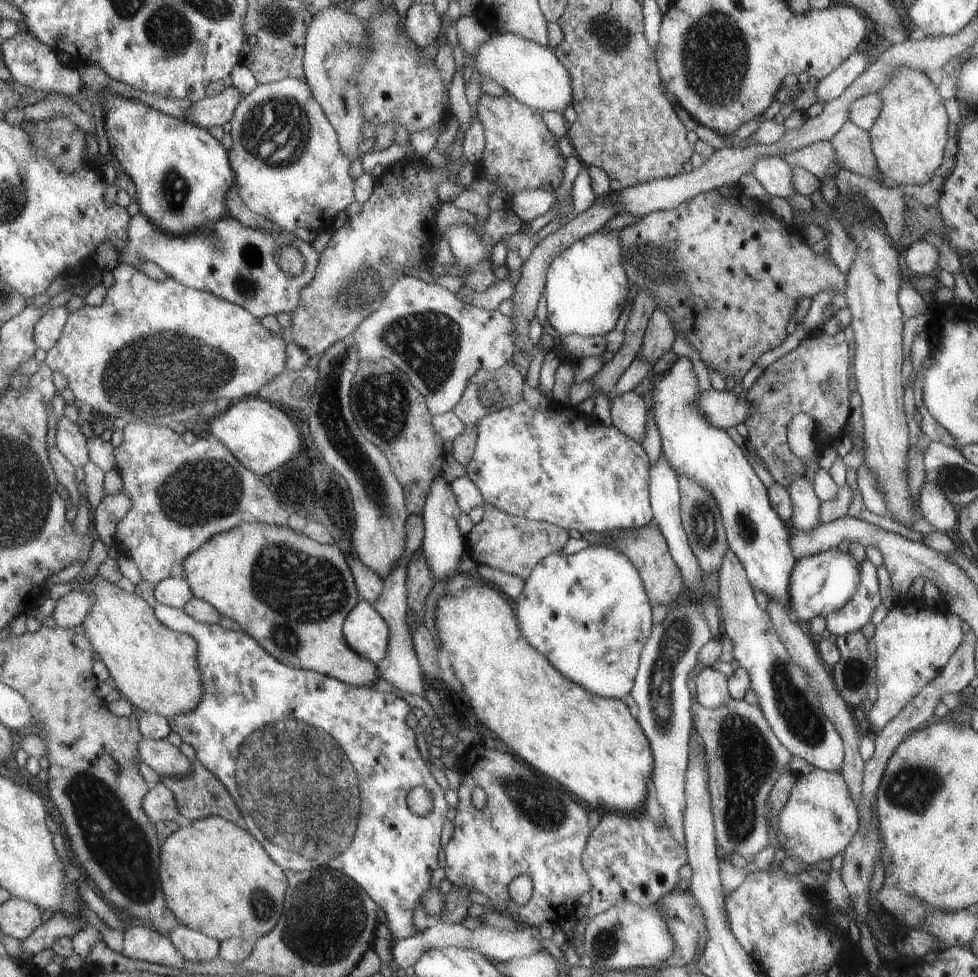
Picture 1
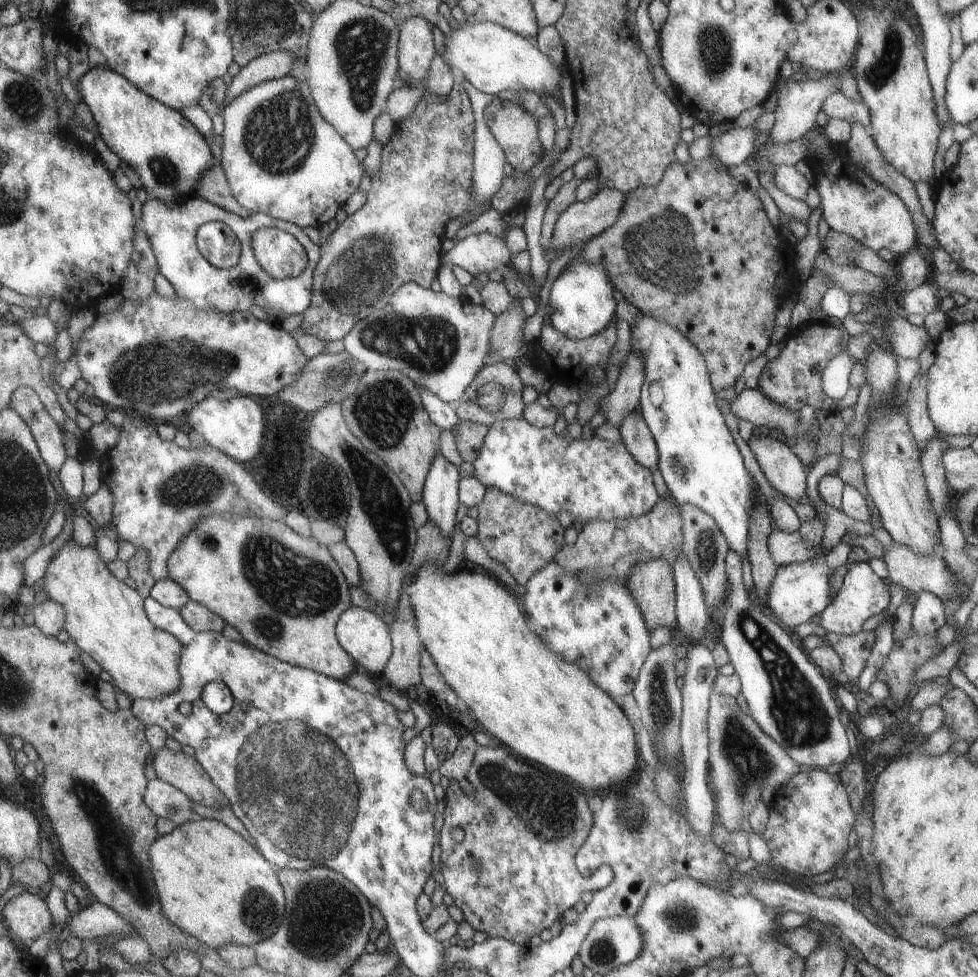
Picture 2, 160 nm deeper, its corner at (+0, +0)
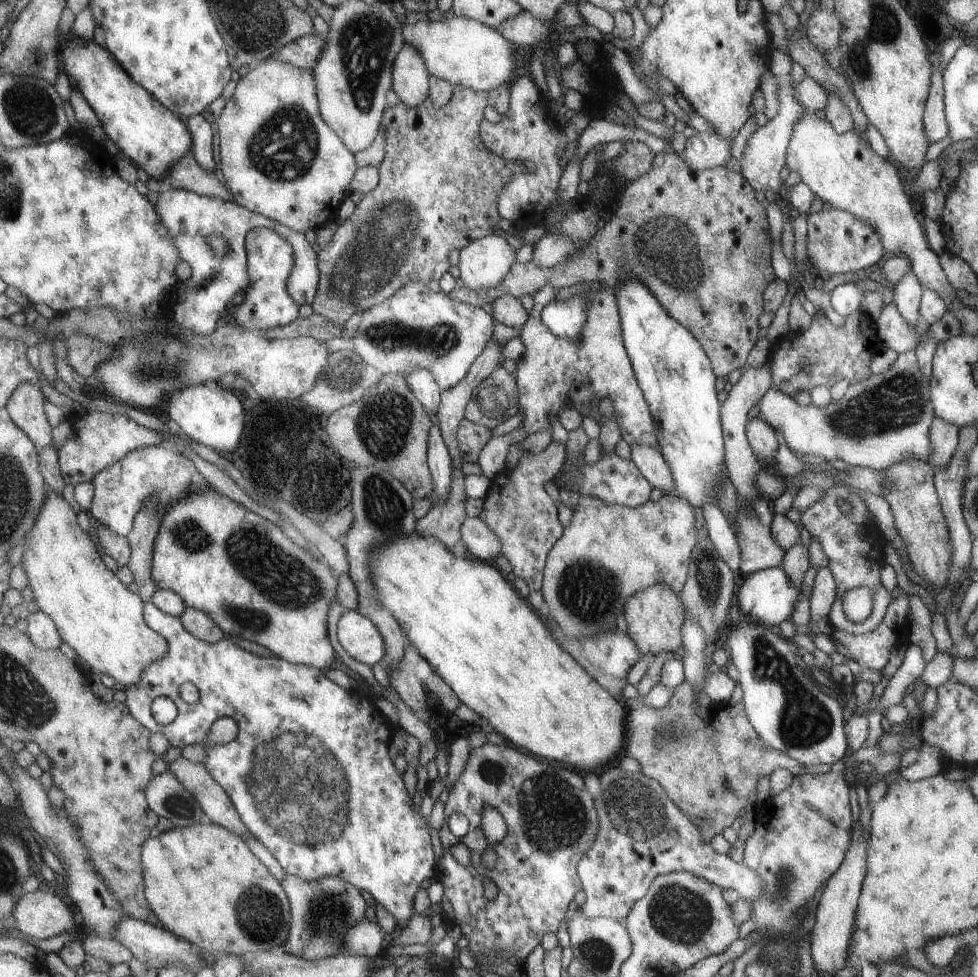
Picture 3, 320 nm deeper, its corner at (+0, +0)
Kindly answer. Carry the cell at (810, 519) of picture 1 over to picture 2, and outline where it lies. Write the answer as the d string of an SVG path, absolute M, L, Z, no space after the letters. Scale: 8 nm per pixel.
M753 435L746 442L770 486L799 502L805 495L805 472L790 448L769 435Z

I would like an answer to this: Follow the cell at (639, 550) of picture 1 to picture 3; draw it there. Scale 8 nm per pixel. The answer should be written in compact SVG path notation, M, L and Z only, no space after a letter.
M655 583L652 587L644 588L626 601L622 628L629 638L640 649L642 655L657 652L677 655L682 644L682 625L684 624L685 610L679 596L666 584Z

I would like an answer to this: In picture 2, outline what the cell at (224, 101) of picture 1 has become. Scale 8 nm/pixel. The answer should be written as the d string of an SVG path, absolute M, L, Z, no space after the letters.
M278 50L256 56L255 59L245 63L226 86L224 106L233 97L258 82L289 75L294 67L293 58L289 51Z

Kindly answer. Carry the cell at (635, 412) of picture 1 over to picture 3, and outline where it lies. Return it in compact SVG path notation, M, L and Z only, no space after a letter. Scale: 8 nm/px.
M629 445L630 460L640 469L649 484L658 488L662 493L675 496L673 479L669 465L664 461L661 453L653 447L645 445Z

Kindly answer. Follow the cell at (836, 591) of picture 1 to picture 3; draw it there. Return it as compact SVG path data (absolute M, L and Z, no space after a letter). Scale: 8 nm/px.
M779 566L759 569L745 576L745 581L737 590L737 606L745 616L745 620L757 621L775 627L782 620L787 620L796 600L799 587L794 587L784 570Z

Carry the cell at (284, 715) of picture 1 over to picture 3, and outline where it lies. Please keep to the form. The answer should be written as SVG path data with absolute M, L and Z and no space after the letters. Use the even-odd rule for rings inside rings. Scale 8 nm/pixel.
M152 600L144 606L144 617L147 624L155 632L158 632L168 640L170 647L163 659L148 664L141 678L125 689L127 696L125 702L128 704L132 715L141 724L150 728L153 733L166 734L172 746L180 749L194 743L203 743L206 746L204 767L211 773L213 780L216 780L221 785L221 788L228 793L233 806L251 836L265 845L265 848L275 857L285 874L298 876L304 881L318 881L324 877L339 877L341 880L369 892L377 903L391 913L395 920L396 928L404 927L408 923L408 918L414 913L412 898L417 888L419 888L419 882L425 876L430 876L434 879L433 864L435 864L435 860L433 860L431 844L429 844L427 818L422 815L419 816L419 814L413 814L411 800L409 800L404 782L401 780L401 776L395 772L395 768L393 768L393 764L391 764L391 760L387 756L387 746L389 746L389 740L392 739L392 734L394 733L391 732L391 726L385 722L385 718L381 718L382 714L373 706L373 702L369 702L367 695L361 694L360 690L339 687L325 677L323 670L307 665L293 664L275 656L257 656L241 649L231 641L230 637L225 636L217 643L200 641L183 627L179 617L163 612L160 608L157 608L156 604L153 604ZM183 682L191 682L197 688L198 698L196 702L186 703L179 697L179 686ZM159 696L168 696L177 704L177 718L166 725L159 724L149 714L151 702L155 702L155 698L159 698ZM219 717L229 717L236 722L236 737L222 745L211 745L206 742L206 736L213 721Z

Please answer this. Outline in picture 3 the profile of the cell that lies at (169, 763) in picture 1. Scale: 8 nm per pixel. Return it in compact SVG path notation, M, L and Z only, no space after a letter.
M179 757L174 763L167 764L167 770L178 776L178 780L196 798L211 823L221 825L243 840L251 836L228 793L213 780L203 763L192 763Z

